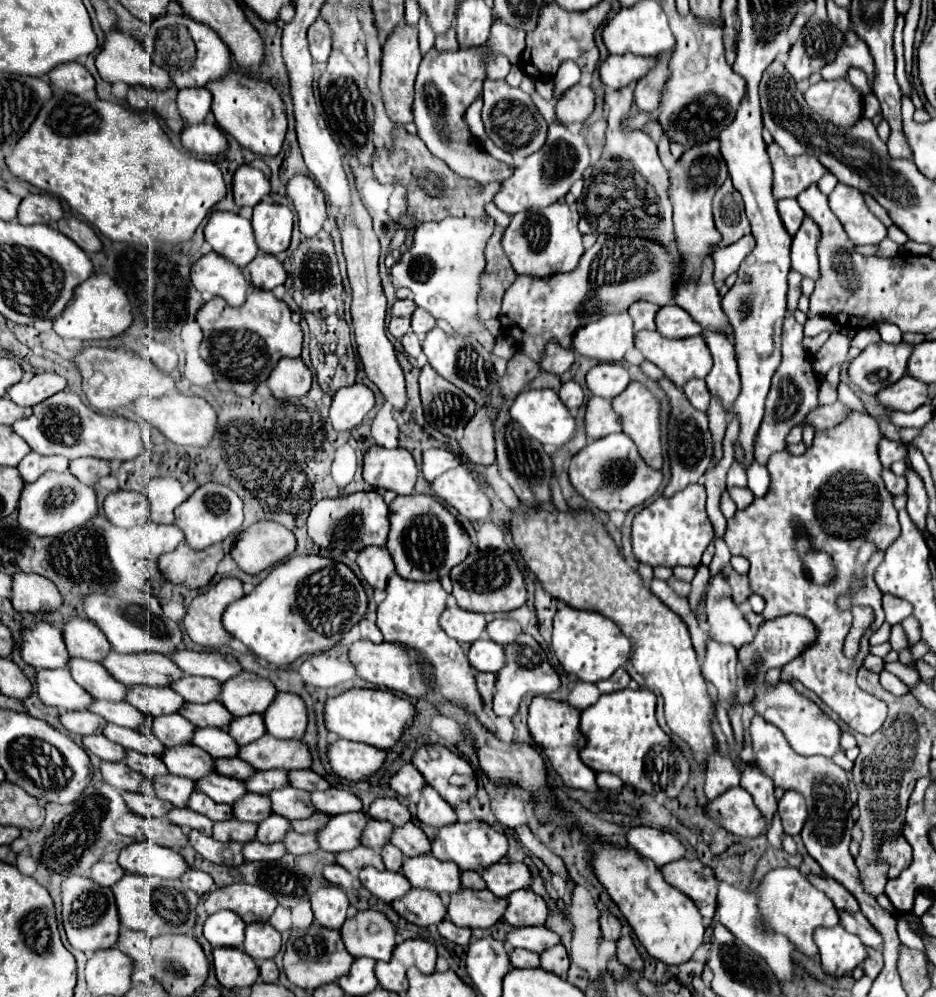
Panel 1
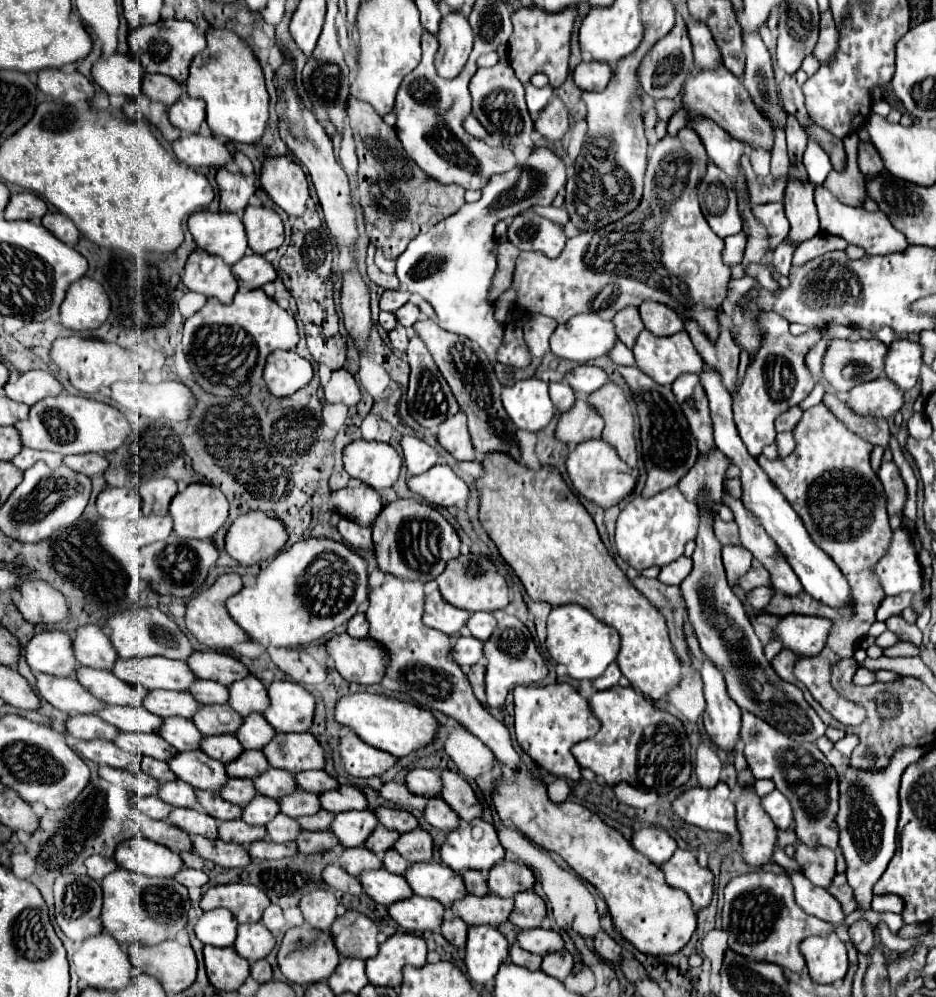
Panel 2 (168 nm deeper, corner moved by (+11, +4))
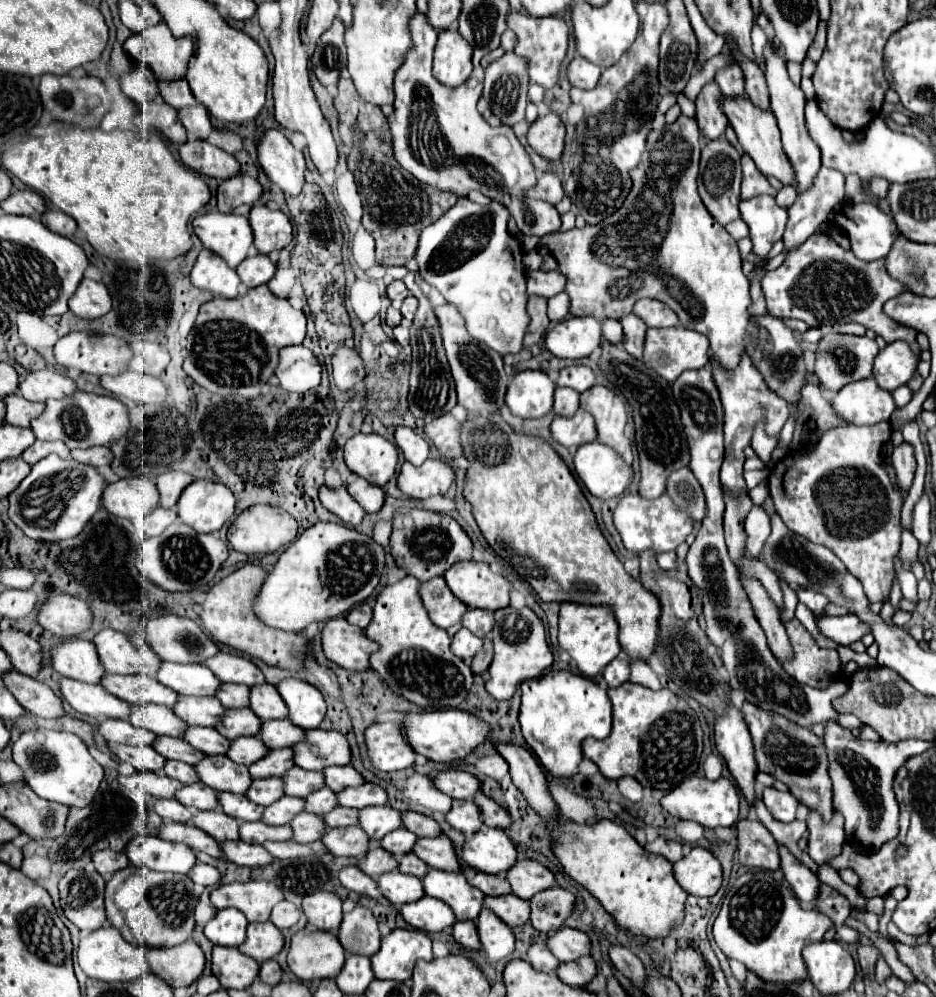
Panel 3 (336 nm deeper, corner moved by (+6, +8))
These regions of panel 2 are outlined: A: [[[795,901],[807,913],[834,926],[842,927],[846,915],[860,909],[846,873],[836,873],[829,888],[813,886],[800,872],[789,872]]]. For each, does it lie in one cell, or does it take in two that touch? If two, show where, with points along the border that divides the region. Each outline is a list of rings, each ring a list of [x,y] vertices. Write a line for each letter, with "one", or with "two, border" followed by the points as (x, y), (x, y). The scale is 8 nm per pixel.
A: two, border (826, 889), (840, 904), (846, 914)

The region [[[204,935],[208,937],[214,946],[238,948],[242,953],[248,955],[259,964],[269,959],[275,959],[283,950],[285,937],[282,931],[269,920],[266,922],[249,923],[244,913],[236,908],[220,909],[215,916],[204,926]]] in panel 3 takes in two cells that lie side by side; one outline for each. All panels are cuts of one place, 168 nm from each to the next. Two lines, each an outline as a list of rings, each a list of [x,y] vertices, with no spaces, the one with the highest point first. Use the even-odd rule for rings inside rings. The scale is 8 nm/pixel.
[[[220,909],[206,923],[203,933],[214,946],[238,948],[247,937],[248,924],[249,921],[239,909]]]
[[[269,920],[247,925],[247,937],[238,949],[259,964],[275,959],[284,948],[282,931]]]

